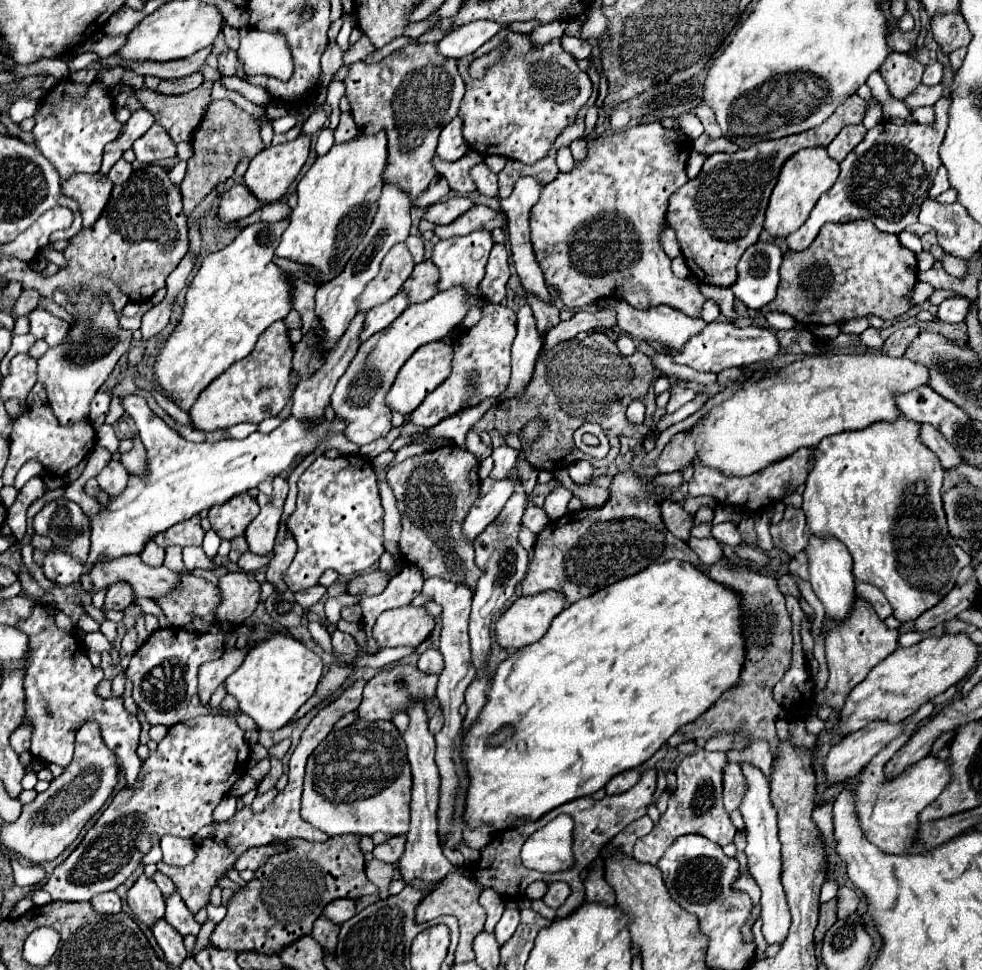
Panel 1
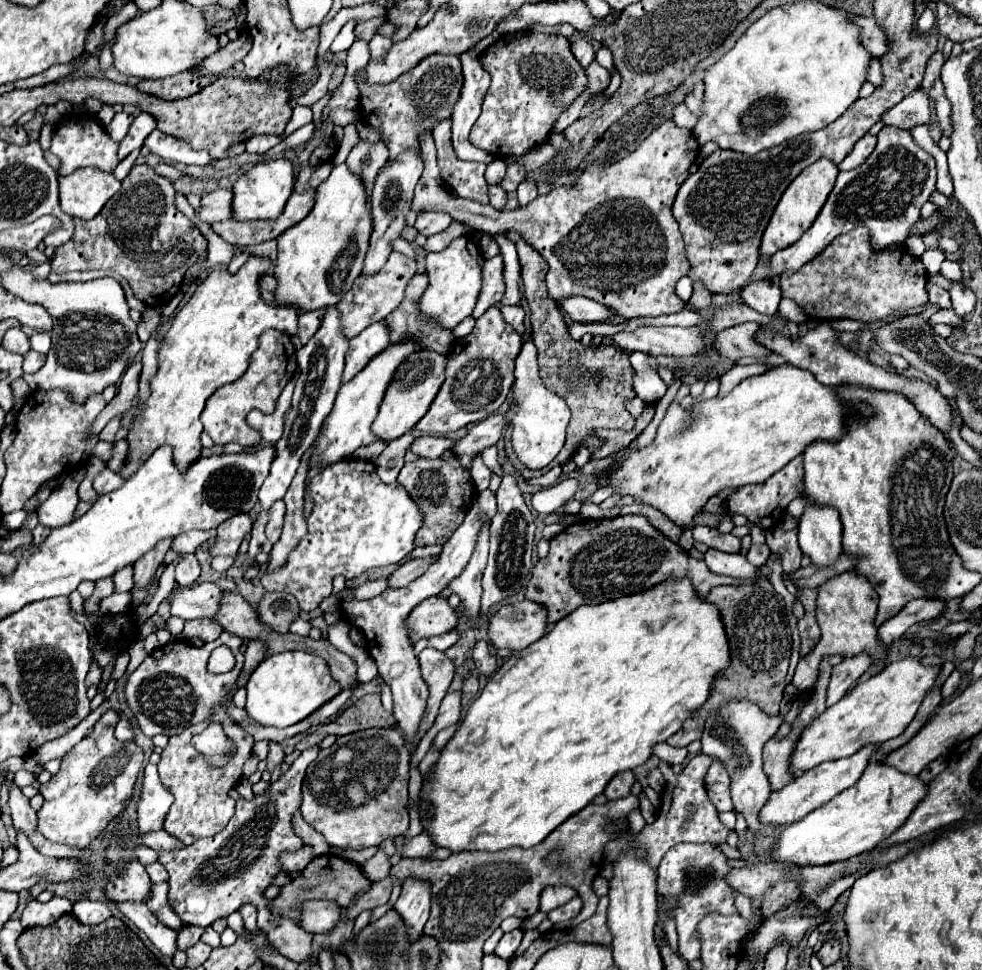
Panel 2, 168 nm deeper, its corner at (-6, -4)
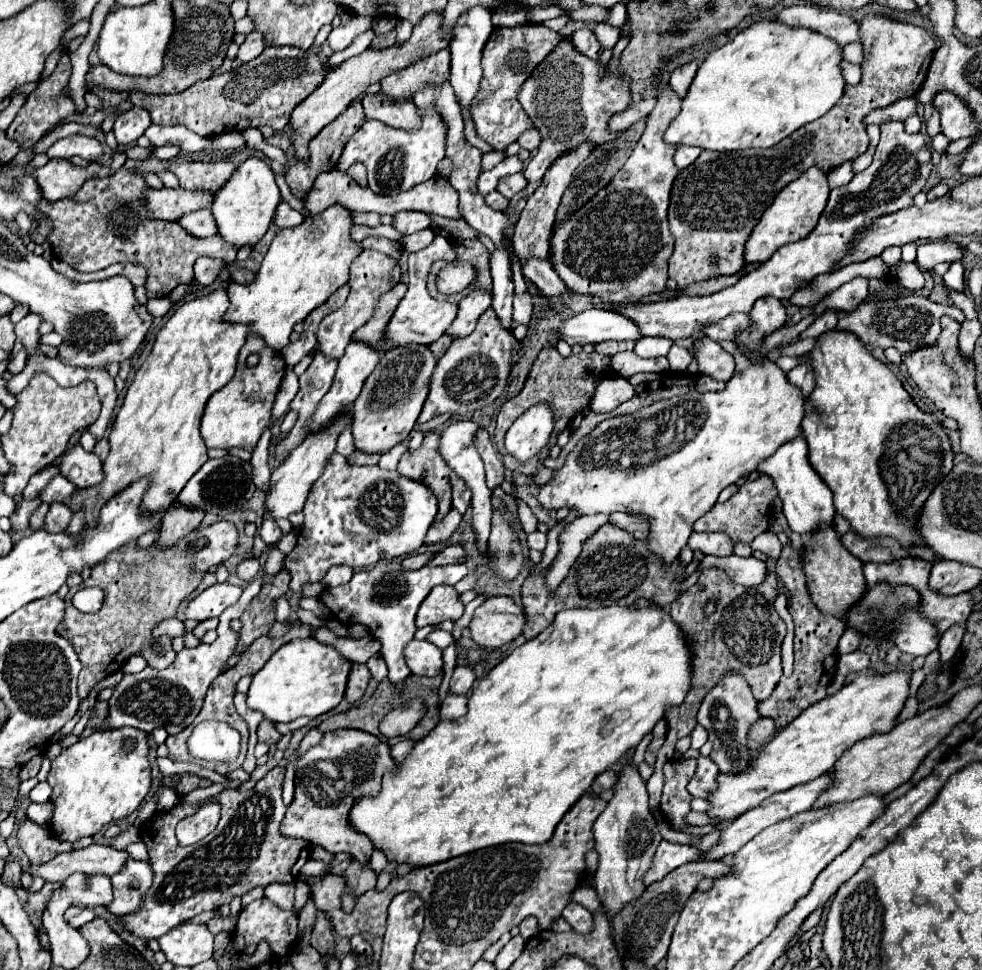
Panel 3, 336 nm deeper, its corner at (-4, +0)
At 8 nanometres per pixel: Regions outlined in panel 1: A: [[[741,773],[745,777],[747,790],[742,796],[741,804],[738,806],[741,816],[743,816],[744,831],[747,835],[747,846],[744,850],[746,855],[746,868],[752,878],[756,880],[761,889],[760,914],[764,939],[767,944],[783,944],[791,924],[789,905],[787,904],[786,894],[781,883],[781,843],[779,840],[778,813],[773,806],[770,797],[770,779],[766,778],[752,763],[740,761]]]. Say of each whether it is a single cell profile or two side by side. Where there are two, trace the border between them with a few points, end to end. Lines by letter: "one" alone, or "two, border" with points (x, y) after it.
A: one

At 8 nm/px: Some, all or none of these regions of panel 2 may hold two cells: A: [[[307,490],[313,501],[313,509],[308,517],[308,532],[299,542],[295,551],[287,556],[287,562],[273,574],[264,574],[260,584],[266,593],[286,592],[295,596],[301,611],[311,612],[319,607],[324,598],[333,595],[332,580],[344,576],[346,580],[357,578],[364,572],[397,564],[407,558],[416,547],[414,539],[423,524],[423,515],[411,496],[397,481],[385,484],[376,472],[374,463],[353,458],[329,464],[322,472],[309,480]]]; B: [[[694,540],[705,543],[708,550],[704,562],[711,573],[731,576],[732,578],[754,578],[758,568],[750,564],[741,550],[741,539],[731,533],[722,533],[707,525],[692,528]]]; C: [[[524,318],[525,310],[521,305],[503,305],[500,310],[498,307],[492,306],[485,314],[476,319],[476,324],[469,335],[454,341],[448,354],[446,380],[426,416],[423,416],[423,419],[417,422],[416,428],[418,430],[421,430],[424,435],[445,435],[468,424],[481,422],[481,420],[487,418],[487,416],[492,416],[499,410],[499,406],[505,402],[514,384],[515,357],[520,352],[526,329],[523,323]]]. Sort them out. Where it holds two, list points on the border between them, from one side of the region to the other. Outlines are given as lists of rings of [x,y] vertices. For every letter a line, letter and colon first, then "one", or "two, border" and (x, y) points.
A: one
B: two, border (708, 548), (715, 547), (723, 551), (739, 553)
C: two, border (500, 308), (502, 316), (522, 336)

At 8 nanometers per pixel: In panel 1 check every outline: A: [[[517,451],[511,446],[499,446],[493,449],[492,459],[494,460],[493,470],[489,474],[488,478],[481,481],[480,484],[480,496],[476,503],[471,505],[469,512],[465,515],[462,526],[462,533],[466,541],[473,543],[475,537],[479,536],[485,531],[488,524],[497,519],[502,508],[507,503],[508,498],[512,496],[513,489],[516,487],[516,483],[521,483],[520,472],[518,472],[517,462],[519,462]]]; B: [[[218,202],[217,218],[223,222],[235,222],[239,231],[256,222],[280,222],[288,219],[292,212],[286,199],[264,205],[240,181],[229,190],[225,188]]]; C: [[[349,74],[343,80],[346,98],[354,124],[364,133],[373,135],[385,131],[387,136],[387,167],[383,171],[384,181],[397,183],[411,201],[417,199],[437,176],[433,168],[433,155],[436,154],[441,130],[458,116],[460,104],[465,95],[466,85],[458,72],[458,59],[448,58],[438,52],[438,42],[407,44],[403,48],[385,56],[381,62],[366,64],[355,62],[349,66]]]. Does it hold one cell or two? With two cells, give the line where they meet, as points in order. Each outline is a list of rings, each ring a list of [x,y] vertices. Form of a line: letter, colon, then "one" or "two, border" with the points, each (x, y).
A: two, border (516, 466), (511, 470), (511, 475), (507, 478), (495, 479), (488, 477)
B: two, border (263, 204), (250, 214), (234, 221)
C: one

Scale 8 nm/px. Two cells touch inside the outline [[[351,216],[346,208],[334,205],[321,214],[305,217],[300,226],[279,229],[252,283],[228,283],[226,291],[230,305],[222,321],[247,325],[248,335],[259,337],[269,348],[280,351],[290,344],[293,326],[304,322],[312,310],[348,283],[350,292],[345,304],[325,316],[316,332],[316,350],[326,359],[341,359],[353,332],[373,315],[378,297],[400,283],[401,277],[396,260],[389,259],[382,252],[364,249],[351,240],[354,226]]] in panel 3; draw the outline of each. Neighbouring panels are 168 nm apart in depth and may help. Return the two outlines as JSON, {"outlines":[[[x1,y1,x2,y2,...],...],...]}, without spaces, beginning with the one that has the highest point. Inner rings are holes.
{"outlines":[[[334,205,321,214,305,217,300,226,279,229,252,283,247,285,232,281,228,283,226,291,230,305,227,312,223,314,222,321,247,325,248,335,259,337,274,350,280,351,290,344,289,335,294,331,293,326,298,322,304,322,312,310,324,304,338,288,348,283,350,264,356,260,358,253,364,250,361,244,351,240,351,228,354,226,351,216,351,212,346,211,346,208]],[[364,249,361,253,358,253,356,260,353,260,350,264,348,280,350,292,345,299,345,304,325,316,317,327,316,350,321,351,326,359,338,361,344,356,353,332,365,324,373,315,378,297,393,288,394,284,400,283,401,270,399,267,400,265,396,260,389,259,389,256,385,256,382,252]]]}

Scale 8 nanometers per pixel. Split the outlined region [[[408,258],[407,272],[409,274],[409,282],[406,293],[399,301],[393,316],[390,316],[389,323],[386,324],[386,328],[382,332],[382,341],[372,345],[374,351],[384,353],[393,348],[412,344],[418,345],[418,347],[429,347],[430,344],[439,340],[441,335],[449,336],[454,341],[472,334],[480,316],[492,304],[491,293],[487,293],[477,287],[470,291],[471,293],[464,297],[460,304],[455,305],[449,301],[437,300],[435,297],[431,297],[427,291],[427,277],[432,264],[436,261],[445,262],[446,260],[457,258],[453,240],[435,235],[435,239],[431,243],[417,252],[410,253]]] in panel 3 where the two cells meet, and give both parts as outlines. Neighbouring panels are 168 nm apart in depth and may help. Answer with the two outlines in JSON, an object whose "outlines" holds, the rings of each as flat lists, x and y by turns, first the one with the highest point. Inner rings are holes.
{"outlines":[[[435,235,435,239,425,248,409,254,407,260,408,287,406,293,399,301,393,316,390,316,389,323,386,324,384,332,382,332,382,341,372,345,374,351,384,353,390,349,405,345,418,345,418,347,429,347,436,340,444,335,445,330,457,317,458,305,449,301,440,301,431,297,427,291,427,277,429,269,436,261,446,261,456,259,456,251,454,251,453,240]],[[479,287,470,292,458,304,457,317,449,325,449,328,445,330,444,335,449,336,452,341,460,340,460,338,465,338,465,336,472,334,480,316,492,304,491,293,487,293]]]}

